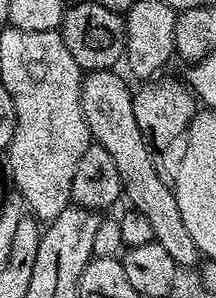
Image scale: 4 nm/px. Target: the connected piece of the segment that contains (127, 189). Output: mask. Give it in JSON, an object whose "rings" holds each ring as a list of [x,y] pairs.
{"rings":[[[117,69],[92,70],[83,77],[82,111],[90,129],[90,137],[100,148],[105,148],[112,155],[112,160],[120,172],[125,201],[130,201],[129,205],[152,224],[154,241],[167,250],[168,256],[172,256],[179,267],[197,267],[200,255],[196,240],[192,240],[188,228],[184,228],[184,220],[180,217],[180,204],[176,204],[171,183],[162,179],[162,174],[154,163],[155,151],[140,124],[136,124],[136,112],[132,112],[134,96],[131,87],[126,87],[125,80],[118,73]]]}

